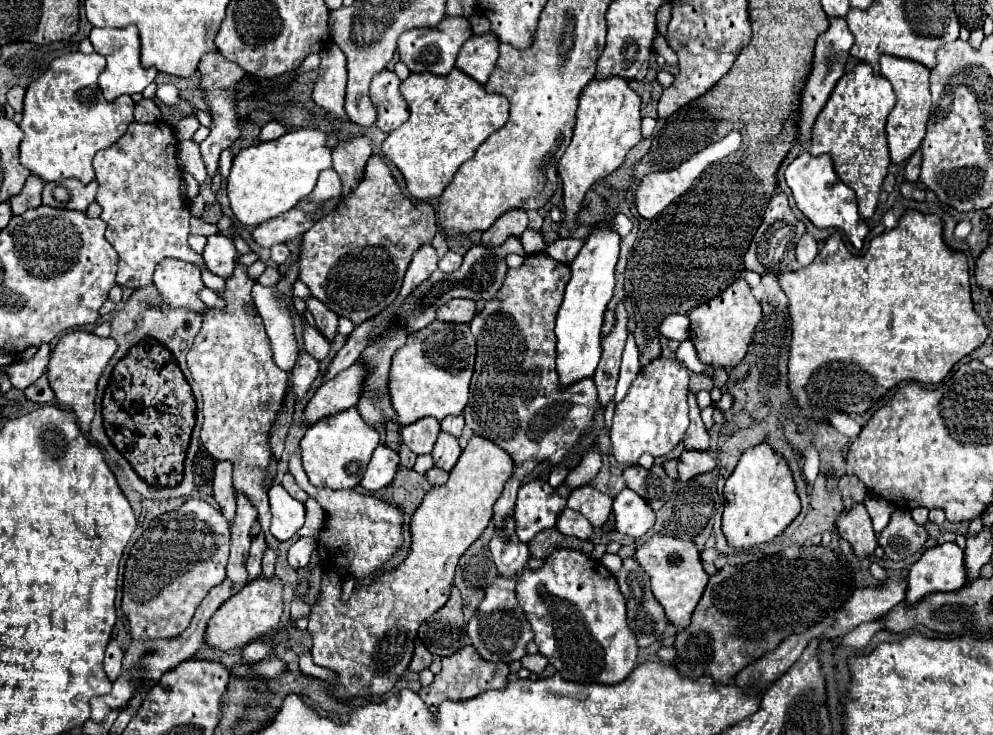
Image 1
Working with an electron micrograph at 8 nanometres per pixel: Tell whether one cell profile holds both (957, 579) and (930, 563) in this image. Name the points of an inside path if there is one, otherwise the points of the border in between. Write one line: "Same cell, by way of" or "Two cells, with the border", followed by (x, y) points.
Same cell, by way of (942, 572)

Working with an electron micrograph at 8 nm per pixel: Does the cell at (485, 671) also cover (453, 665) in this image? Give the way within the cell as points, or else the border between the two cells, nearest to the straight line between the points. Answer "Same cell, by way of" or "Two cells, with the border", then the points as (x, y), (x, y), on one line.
Same cell, by way of (453, 660)

